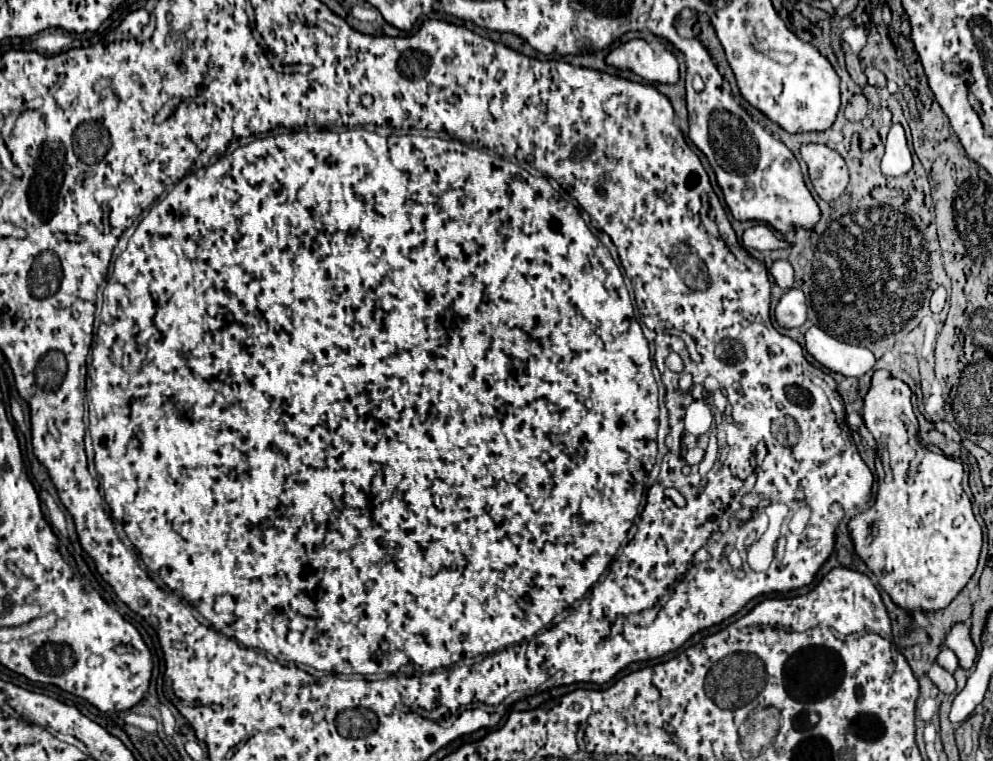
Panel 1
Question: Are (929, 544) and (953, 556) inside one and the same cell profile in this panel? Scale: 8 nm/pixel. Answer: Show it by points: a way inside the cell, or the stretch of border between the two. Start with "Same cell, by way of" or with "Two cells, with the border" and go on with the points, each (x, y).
Same cell, by way of (942, 547)

